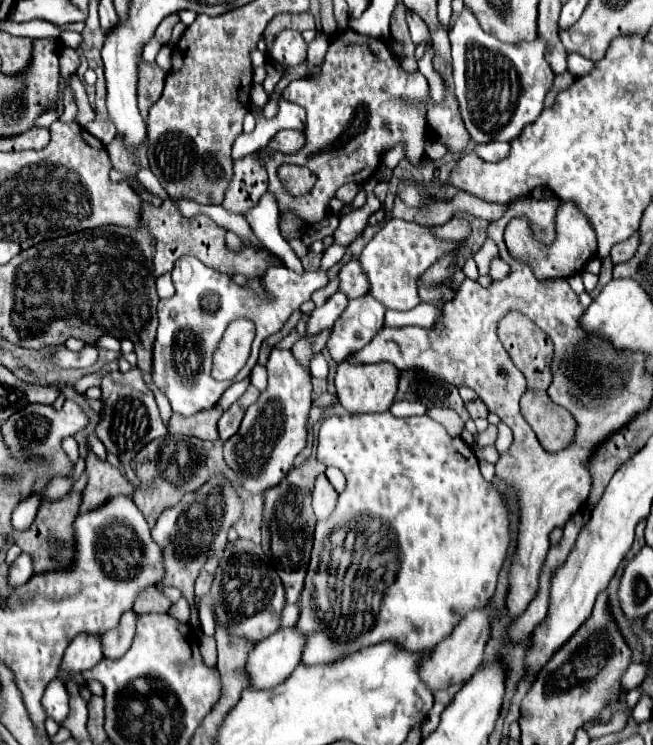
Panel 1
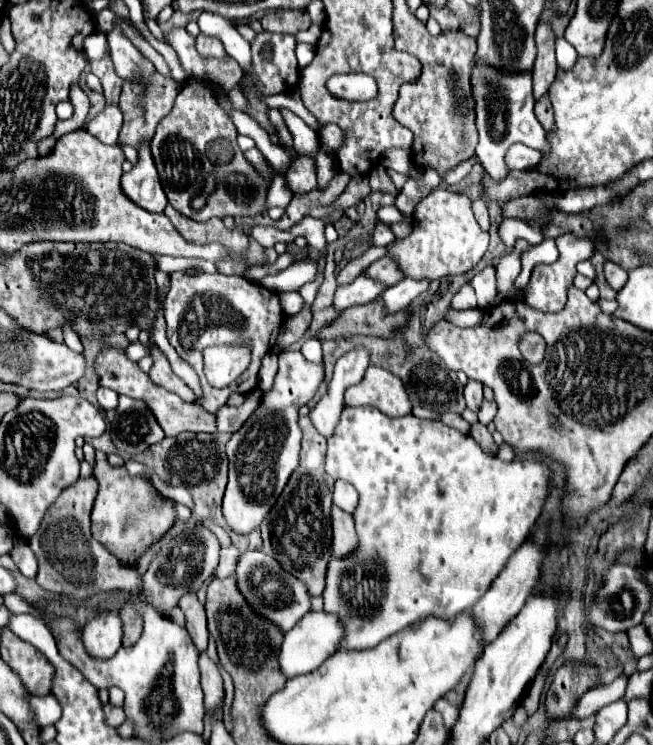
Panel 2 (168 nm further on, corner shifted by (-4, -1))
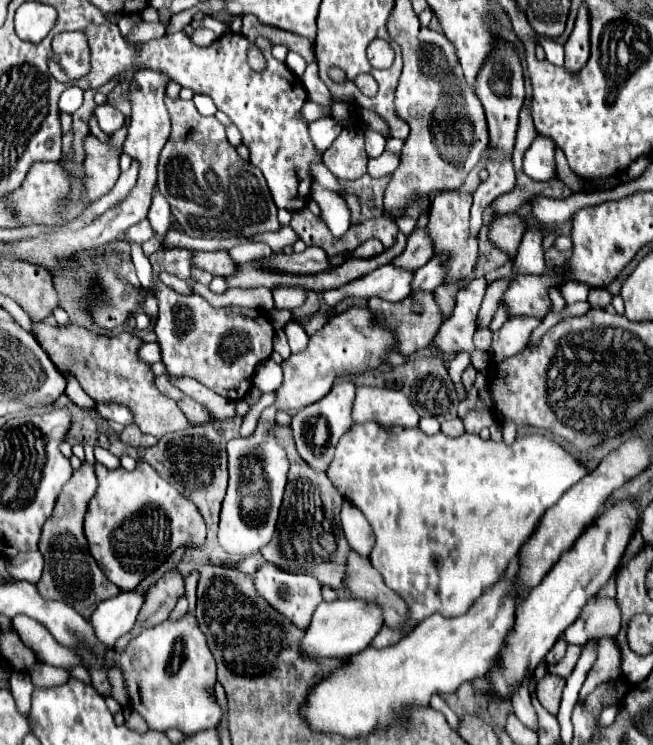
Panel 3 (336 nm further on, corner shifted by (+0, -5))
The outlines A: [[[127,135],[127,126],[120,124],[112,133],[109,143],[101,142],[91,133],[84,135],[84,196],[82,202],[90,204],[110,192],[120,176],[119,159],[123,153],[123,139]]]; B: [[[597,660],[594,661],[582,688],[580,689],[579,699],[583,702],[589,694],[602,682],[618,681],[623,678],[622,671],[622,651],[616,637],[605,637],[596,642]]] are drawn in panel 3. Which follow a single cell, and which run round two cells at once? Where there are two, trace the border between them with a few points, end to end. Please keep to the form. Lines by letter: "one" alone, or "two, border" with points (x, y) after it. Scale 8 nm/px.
A: one
B: one

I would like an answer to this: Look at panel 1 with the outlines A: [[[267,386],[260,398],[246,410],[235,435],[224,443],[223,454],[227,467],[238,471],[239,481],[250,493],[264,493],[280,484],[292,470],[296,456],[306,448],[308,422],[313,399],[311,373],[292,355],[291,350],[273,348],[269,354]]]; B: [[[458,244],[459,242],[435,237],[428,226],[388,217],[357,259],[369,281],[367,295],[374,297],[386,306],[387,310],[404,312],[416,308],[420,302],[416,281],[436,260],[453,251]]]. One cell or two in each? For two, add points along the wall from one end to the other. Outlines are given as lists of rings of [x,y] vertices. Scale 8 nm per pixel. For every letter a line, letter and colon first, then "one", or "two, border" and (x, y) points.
A: one
B: one

